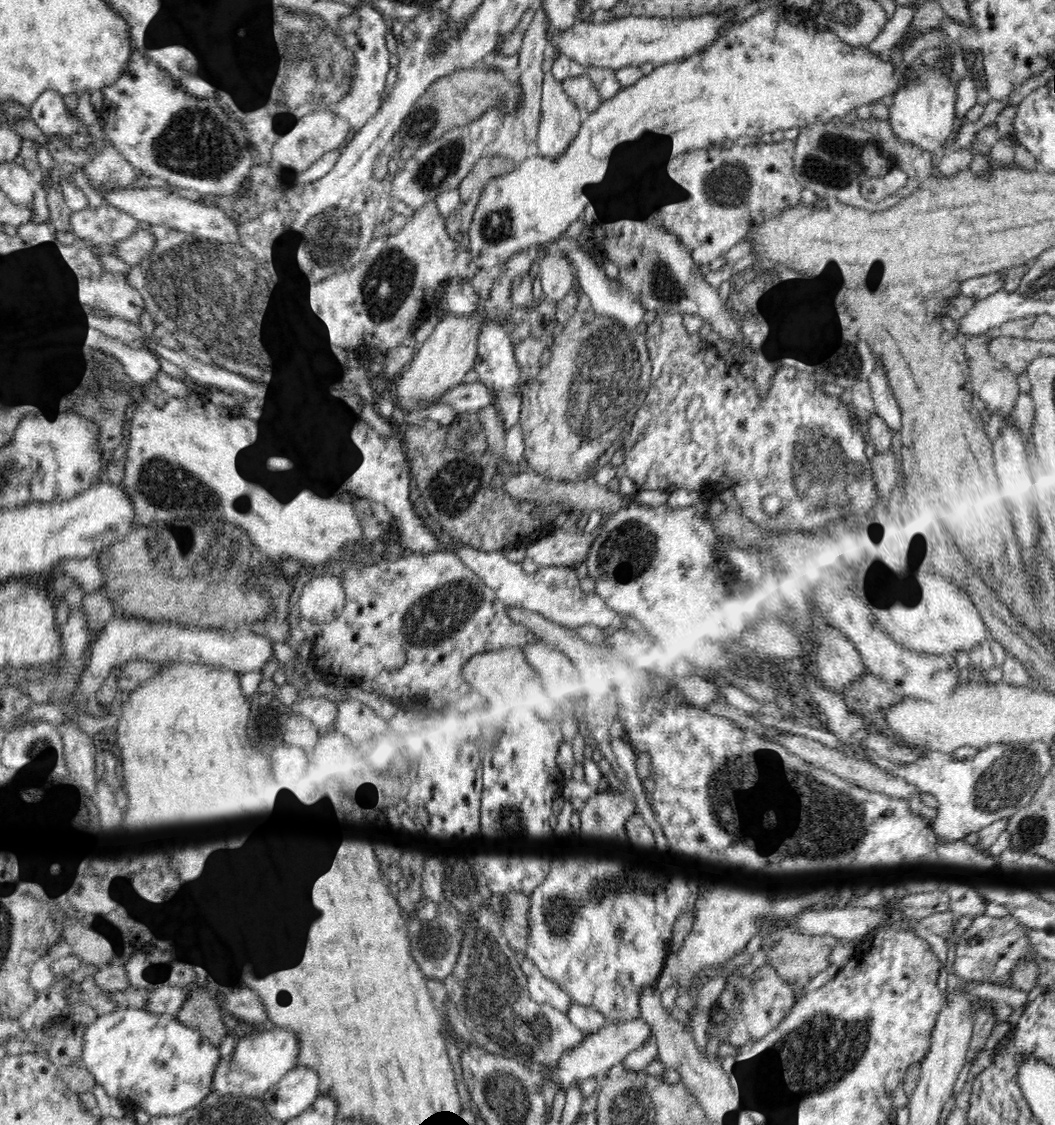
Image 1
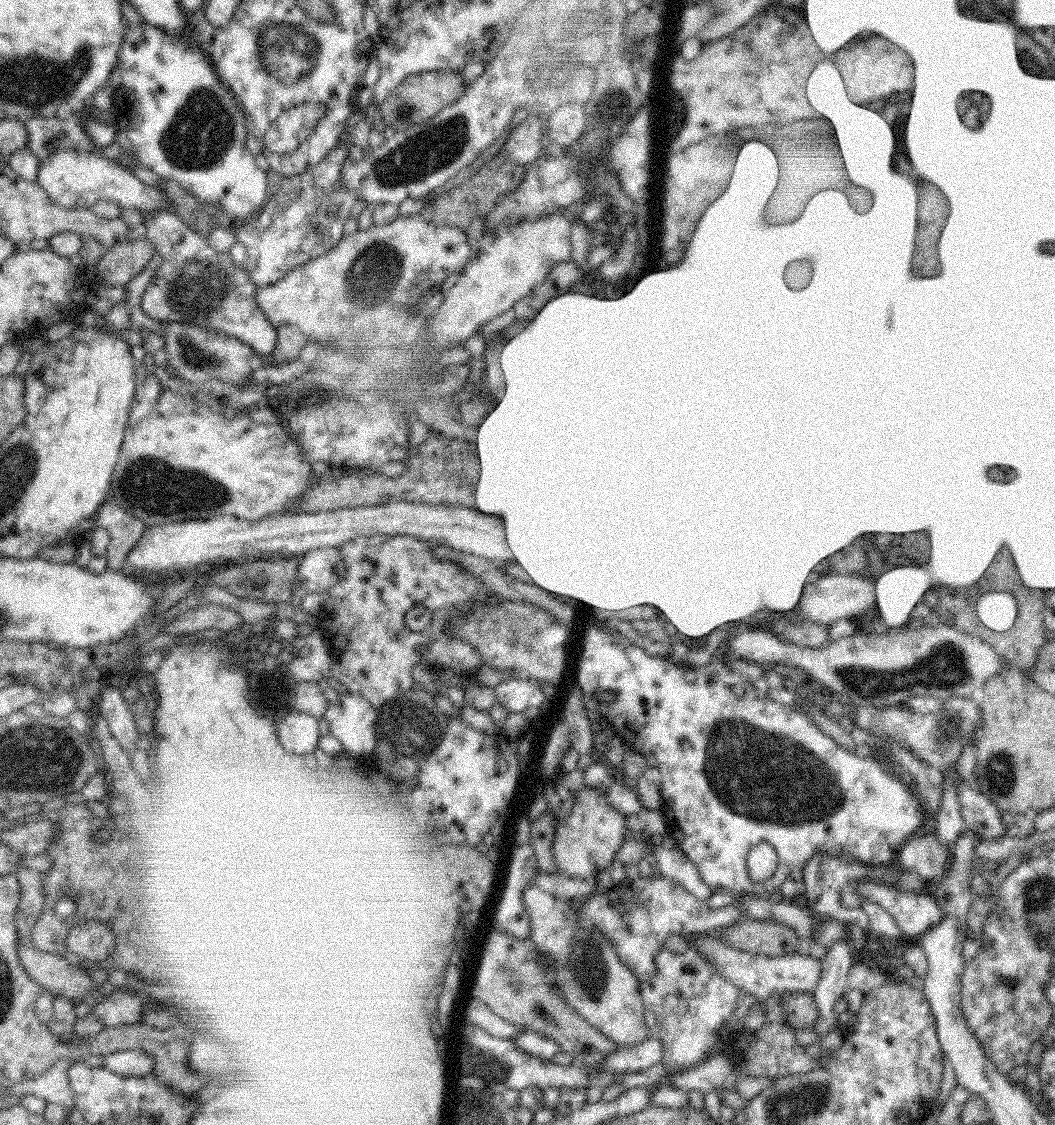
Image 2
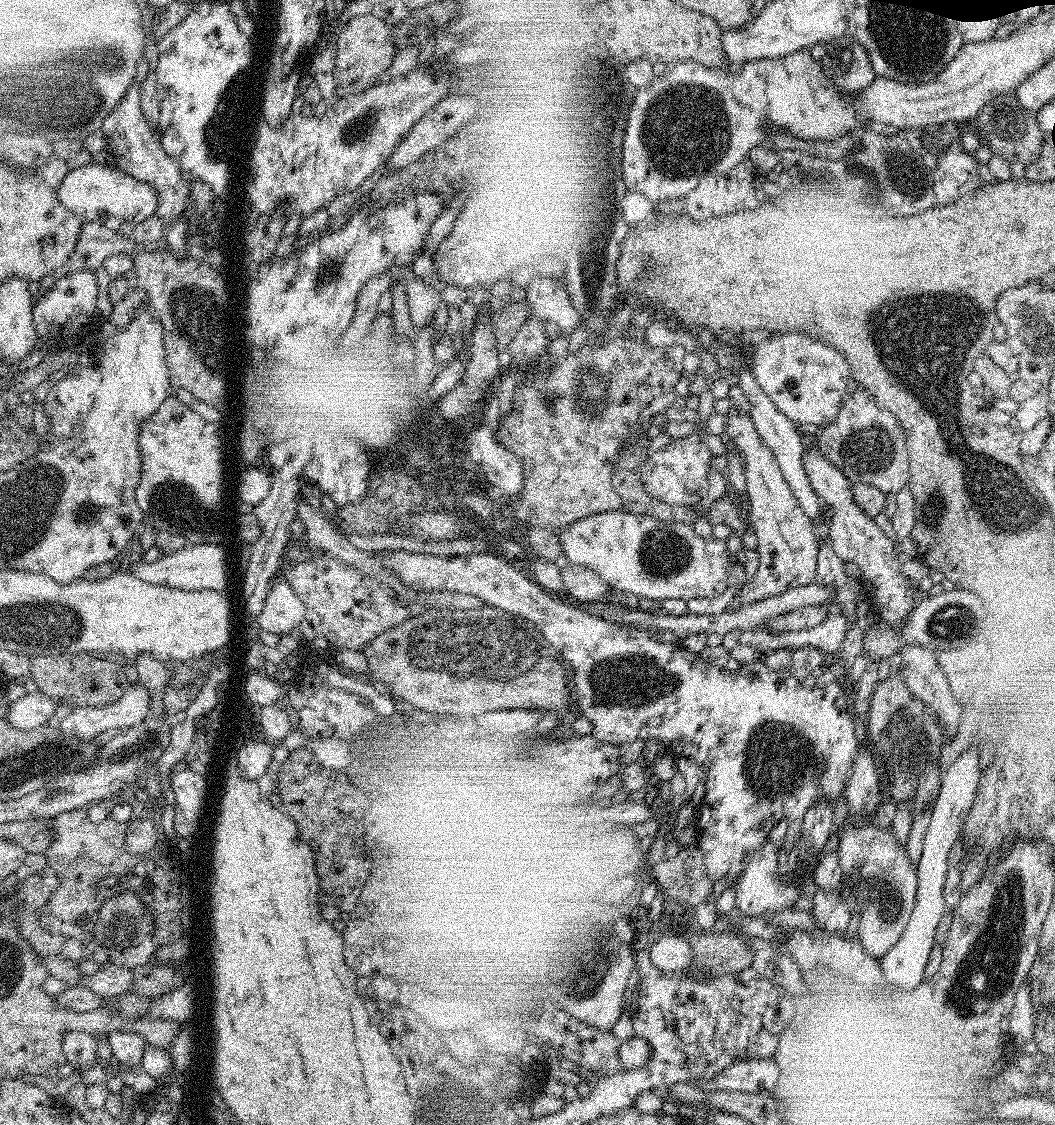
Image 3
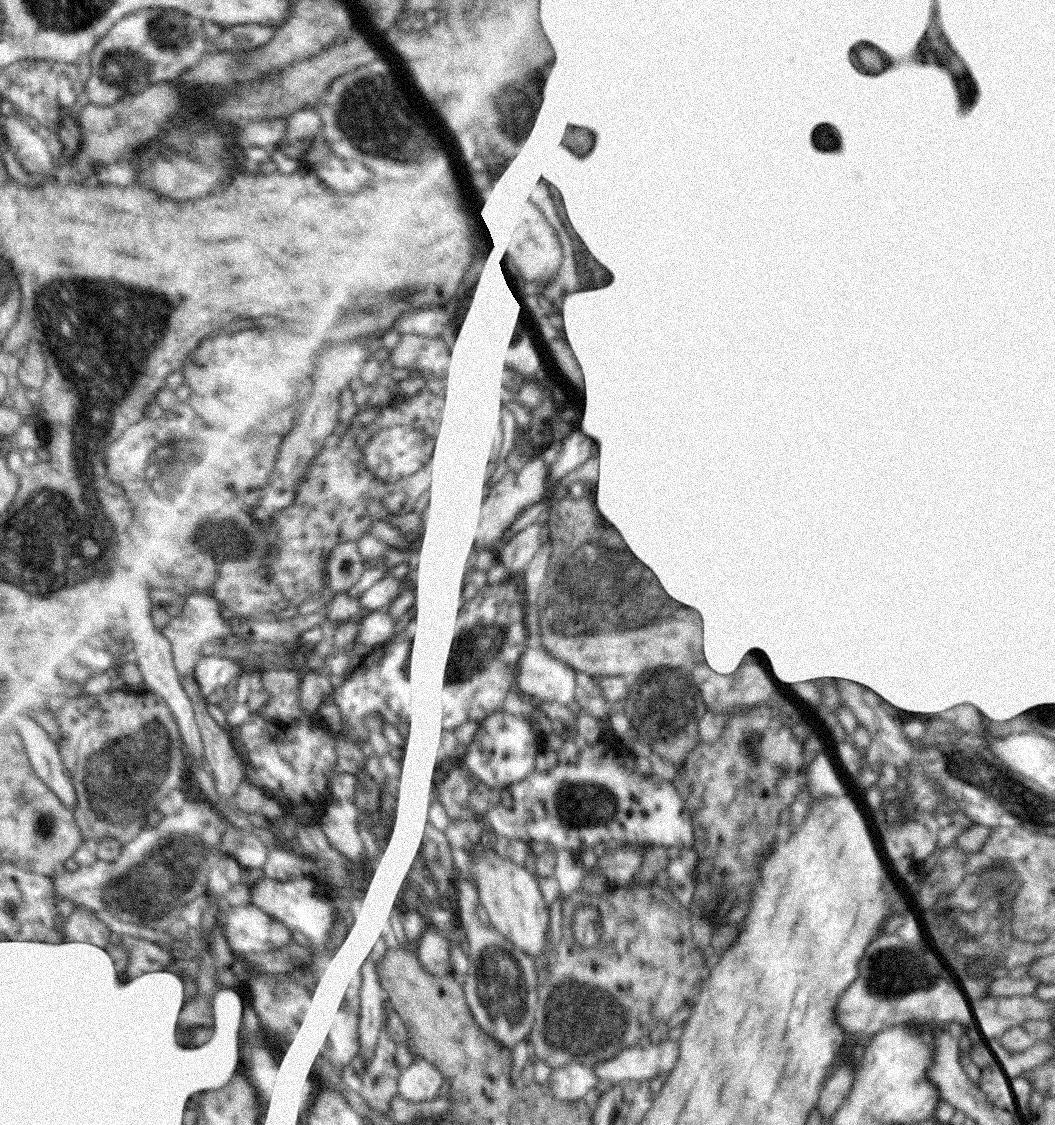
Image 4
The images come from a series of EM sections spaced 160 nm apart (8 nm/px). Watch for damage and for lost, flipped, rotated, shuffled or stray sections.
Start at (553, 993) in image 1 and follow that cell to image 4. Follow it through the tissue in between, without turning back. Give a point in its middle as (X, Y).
(645, 1064)

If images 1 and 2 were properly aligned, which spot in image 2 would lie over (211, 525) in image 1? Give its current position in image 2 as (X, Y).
(213, 510)

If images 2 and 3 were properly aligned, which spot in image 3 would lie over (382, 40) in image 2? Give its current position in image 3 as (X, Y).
(338, 1)

